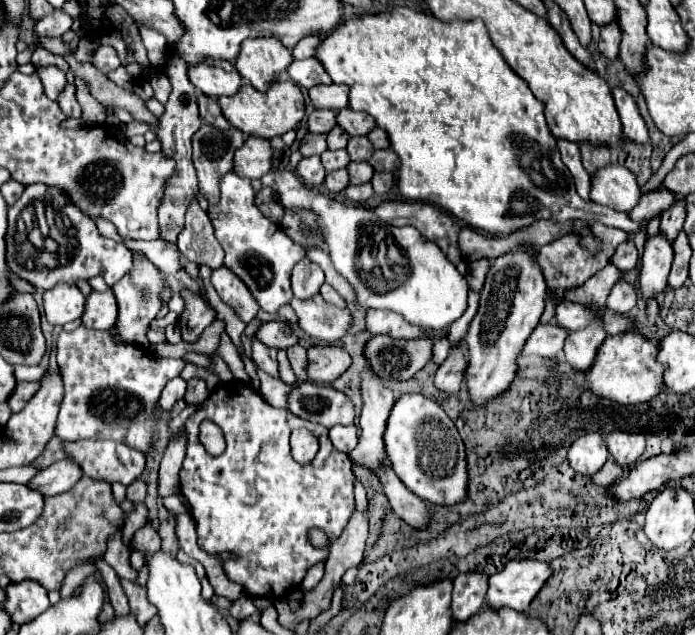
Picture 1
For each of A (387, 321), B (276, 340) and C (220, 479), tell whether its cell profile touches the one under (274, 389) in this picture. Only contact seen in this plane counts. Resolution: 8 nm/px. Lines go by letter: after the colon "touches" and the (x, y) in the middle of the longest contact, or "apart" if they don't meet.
A: apart
B: apart
C: touches (269, 402)

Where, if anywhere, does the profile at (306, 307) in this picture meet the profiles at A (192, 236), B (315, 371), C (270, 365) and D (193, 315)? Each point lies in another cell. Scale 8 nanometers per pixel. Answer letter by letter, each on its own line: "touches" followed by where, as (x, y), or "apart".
A: apart
B: touches (324, 342)
C: apart
D: apart

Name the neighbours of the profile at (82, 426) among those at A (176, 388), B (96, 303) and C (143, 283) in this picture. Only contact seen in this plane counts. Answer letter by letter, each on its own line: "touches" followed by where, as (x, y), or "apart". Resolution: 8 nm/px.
A: touches (161, 393)
B: touches (94, 328)
C: touches (135, 346)

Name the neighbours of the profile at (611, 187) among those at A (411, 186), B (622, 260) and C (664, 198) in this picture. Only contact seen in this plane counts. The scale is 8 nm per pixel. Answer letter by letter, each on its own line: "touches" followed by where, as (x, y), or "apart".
A: touches (607, 206)
B: apart
C: touches (636, 204)

